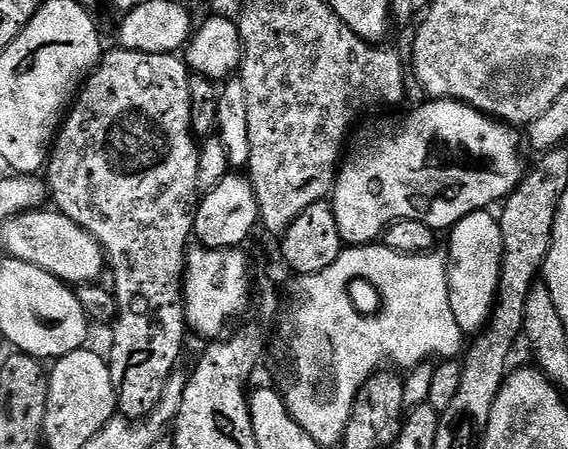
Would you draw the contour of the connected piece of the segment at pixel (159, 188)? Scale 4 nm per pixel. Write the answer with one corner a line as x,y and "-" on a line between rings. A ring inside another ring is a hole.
114,49
102,56
93,74
82,84
81,90
70,108
69,114
61,124
61,130
51,148
49,162
45,168
45,178
49,184
49,195
54,206
65,217
69,217
83,231
87,231
103,247
109,275
115,278
113,294
118,303
118,318
113,323
115,340
111,343
109,366
113,381
117,384
117,411
122,418
142,421
154,411
163,399
163,391
172,378
171,370
179,363
183,351
183,338
189,335
187,309
183,305
183,273
187,269
187,253
193,243
195,233
195,213
201,198
199,169
201,166
201,147
192,131
190,81
192,72
187,72
178,54
146,55
140,51

